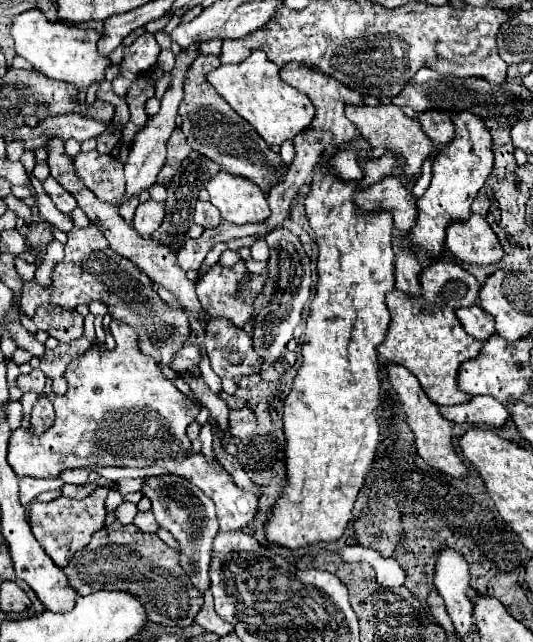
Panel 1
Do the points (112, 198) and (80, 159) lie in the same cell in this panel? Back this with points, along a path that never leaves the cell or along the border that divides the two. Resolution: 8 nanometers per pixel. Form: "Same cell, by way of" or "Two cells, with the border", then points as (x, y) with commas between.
Same cell, by way of (93, 186)

